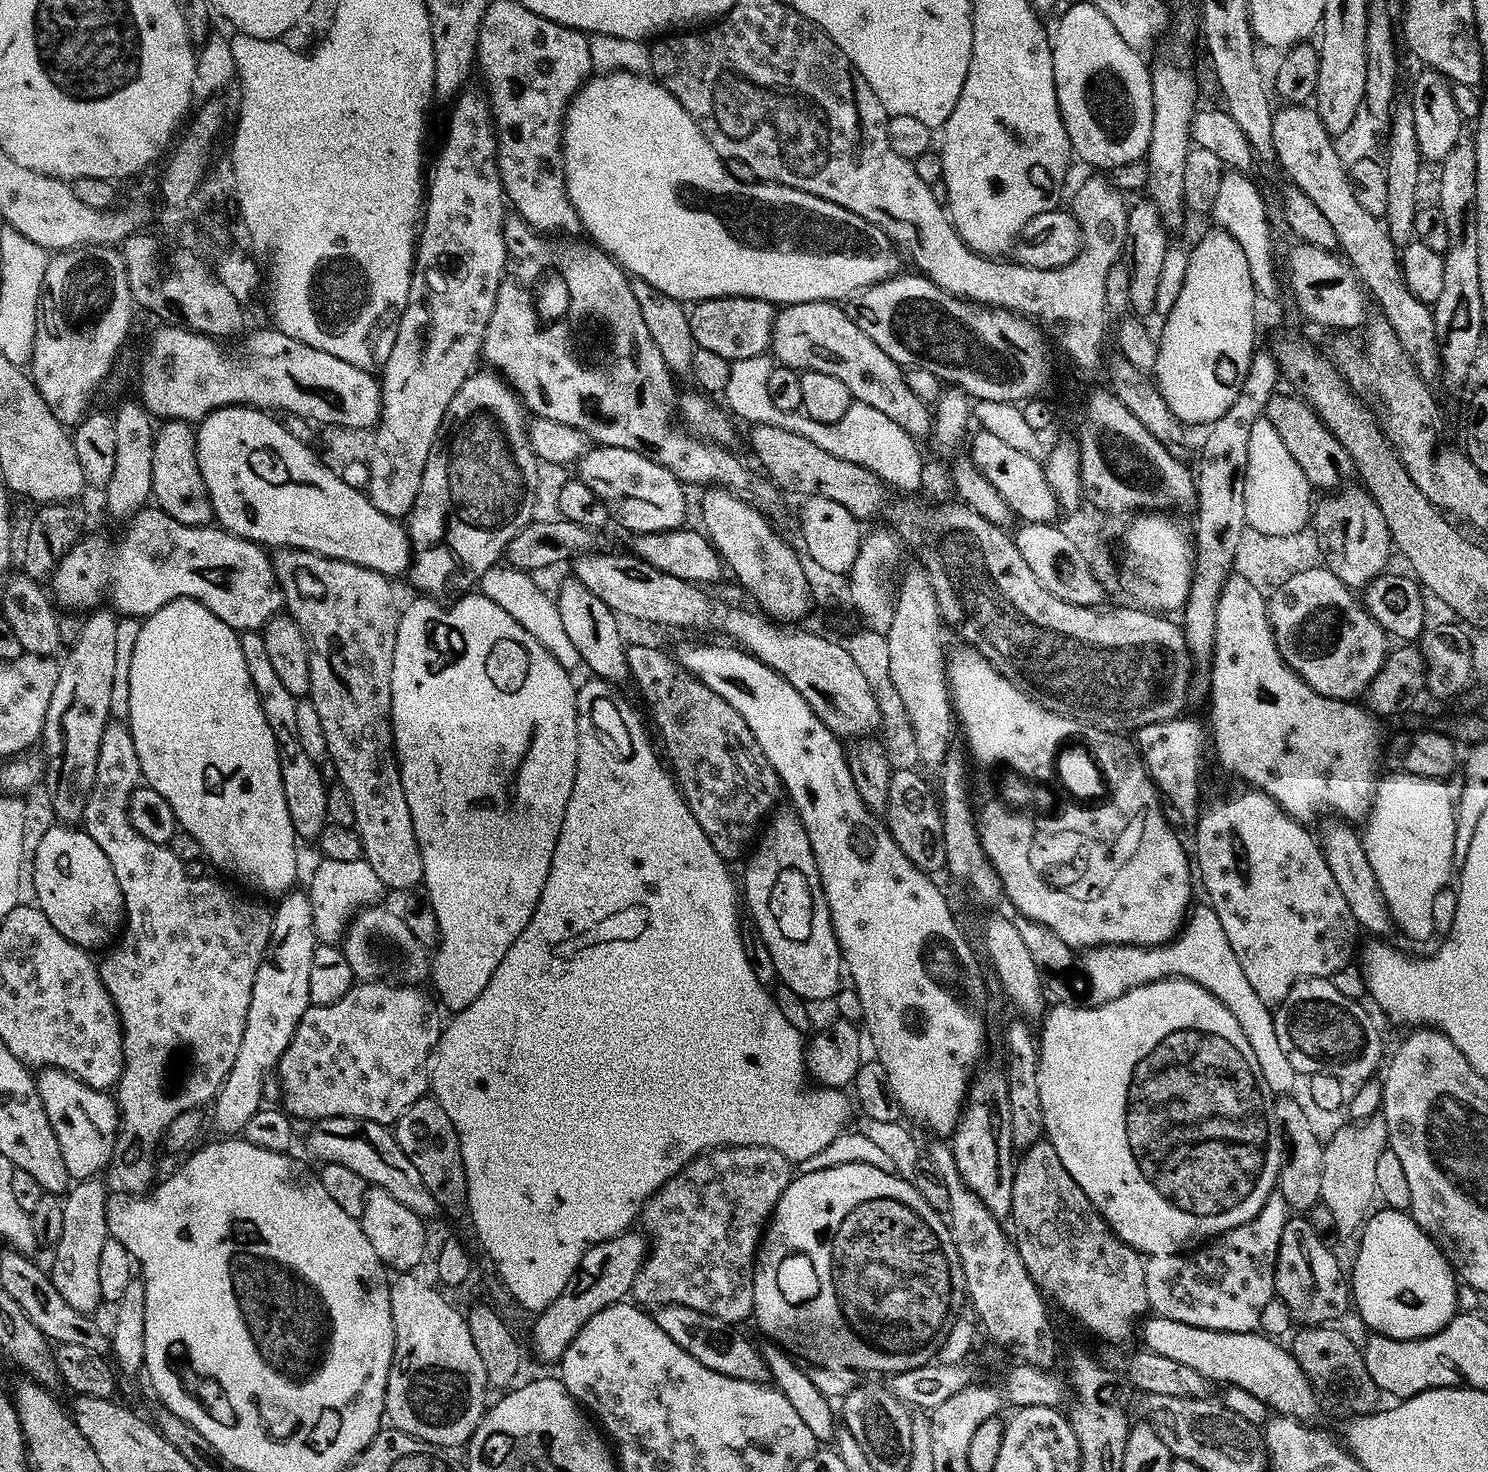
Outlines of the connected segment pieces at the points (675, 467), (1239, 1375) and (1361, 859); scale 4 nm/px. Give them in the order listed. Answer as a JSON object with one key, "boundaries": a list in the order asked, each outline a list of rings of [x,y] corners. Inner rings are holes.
{"boundaries":[[[[519,214],[505,219],[504,241],[508,244],[508,252],[516,252],[516,256],[524,260],[524,268],[528,268],[528,252],[532,252],[536,244],[540,244],[540,256],[544,256],[544,260],[540,260],[540,268],[548,268],[548,264],[556,260],[556,268],[548,268],[548,272],[544,272],[544,288],[540,288],[540,292],[544,292],[544,300],[540,300],[534,313],[536,329],[526,324],[516,328],[518,309],[512,305],[508,295],[501,294],[496,298],[496,309],[490,314],[484,334],[483,363],[488,363],[485,365],[489,369],[495,370],[511,384],[525,409],[533,417],[562,422],[562,426],[578,430],[597,445],[634,450],[673,472],[685,485],[708,484],[704,486],[727,488],[746,503],[755,505],[760,492],[770,488],[767,479],[751,480],[747,466],[739,464],[728,453],[731,451],[683,427],[680,429],[672,425],[672,416],[674,420],[678,412],[678,391],[672,385],[674,374],[666,366],[658,346],[654,346],[654,338],[650,338],[646,322],[642,322],[642,310],[638,310],[632,280],[624,269],[603,248],[597,248],[591,242],[579,244],[576,238],[552,239],[537,234]],[[512,240],[532,240],[532,244],[524,244],[524,248],[520,248],[520,244],[508,244]]],[[[1155,1314],[1149,1315],[1143,1324],[1143,1347],[1147,1351],[1190,1366],[1191,1370],[1196,1370],[1209,1382],[1221,1380],[1221,1385],[1247,1390],[1273,1413],[1308,1422],[1320,1408],[1319,1402],[1316,1401],[1317,1389],[1313,1388],[1312,1383],[1306,1378],[1302,1366],[1298,1366],[1298,1362],[1285,1345],[1283,1348],[1280,1345],[1282,1343],[1269,1335],[1261,1334],[1259,1331],[1206,1330]]],[[[1324,818],[1319,821],[1318,839],[1320,849],[1338,887],[1342,890],[1346,903],[1356,919],[1356,923],[1366,933],[1376,938],[1391,937],[1394,932],[1392,915],[1386,906],[1386,898],[1382,894],[1382,886],[1378,886],[1378,878],[1374,878],[1374,866],[1370,866],[1370,858],[1366,858],[1364,842],[1359,831],[1356,832],[1351,823],[1343,818]]]]}

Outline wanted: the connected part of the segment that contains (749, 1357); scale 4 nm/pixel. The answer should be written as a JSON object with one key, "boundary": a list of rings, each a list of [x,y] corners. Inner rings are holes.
{"boundary":[[[661,1304],[655,1309],[654,1319],[662,1331],[682,1346],[690,1358],[698,1358],[702,1366],[710,1366],[710,1370],[718,1370],[718,1374],[726,1374],[730,1378],[749,1380],[755,1384],[768,1384],[770,1377],[767,1364],[761,1351],[739,1331],[737,1325],[727,1324],[722,1318],[706,1314],[702,1310],[690,1310],[690,1306],[677,1304]]]}

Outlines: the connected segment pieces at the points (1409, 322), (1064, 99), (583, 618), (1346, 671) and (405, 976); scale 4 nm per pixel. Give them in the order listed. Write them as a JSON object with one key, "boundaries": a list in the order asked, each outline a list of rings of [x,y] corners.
{"boundaries":[[[[1304,104],[1280,106],[1272,113],[1272,150],[1276,162],[1280,162],[1295,187],[1313,199],[1314,204],[1326,214],[1330,226],[1334,226],[1339,247],[1355,269],[1365,289],[1380,303],[1382,314],[1394,326],[1402,350],[1427,382],[1441,375],[1440,343],[1436,338],[1436,323],[1432,308],[1410,294],[1400,271],[1398,248],[1391,241],[1381,217],[1367,213],[1354,198],[1349,180],[1349,169],[1338,158],[1332,133],[1326,130],[1315,107]]],[[[1091,2],[1070,5],[1061,14],[1056,32],[1054,28],[1051,33],[1050,43],[1056,97],[1073,153],[1086,159],[1096,170],[1110,170],[1126,162],[1144,160],[1148,154],[1154,122],[1152,74],[1149,65],[1144,65],[1145,57],[1126,46],[1126,41],[1119,36],[1118,30],[1114,30],[1113,24],[1106,19],[1106,14],[1102,14],[1102,10],[1098,10]]],[[[568,576],[561,582],[554,599],[561,615],[562,626],[565,627],[570,642],[573,642],[574,648],[578,650],[583,665],[586,668],[588,666],[597,679],[605,680],[614,686],[621,686],[624,682],[626,684],[630,678],[627,647],[616,614],[574,576]]],[[[1321,566],[1294,574],[1267,597],[1268,621],[1284,661],[1314,690],[1318,690],[1318,694],[1349,702],[1355,701],[1356,695],[1368,691],[1369,684],[1379,672],[1390,648],[1390,640],[1384,628],[1378,626],[1363,603],[1352,596],[1355,596],[1353,589],[1344,585],[1330,569]]],[[[372,906],[365,907],[362,912],[364,916],[357,915],[355,917],[355,919],[357,918],[357,925],[349,923],[343,933],[342,951],[346,962],[350,964],[353,977],[360,982],[382,980],[385,982],[403,982],[409,986],[419,985],[421,983],[419,980],[427,981],[430,976],[430,956],[429,953],[424,953],[427,952],[425,945],[420,944],[418,938],[414,938],[414,934],[410,934],[410,930],[406,930],[406,922],[391,918],[376,920],[376,910]]]]}

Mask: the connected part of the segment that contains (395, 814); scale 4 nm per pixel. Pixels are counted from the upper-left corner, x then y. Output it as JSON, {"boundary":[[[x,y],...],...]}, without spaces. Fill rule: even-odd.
{"boundary":[[[277,548],[271,553],[270,559],[272,561],[272,569],[276,575],[276,583],[280,585],[280,588],[284,592],[284,599],[286,601],[286,612],[287,615],[291,616],[292,619],[298,622],[298,626],[304,632],[304,637],[308,643],[308,661],[310,662],[310,699],[314,702],[314,710],[318,710],[318,718],[322,718],[322,730],[326,734],[326,746],[328,747],[328,758],[334,762],[334,767],[337,771],[337,781],[344,787],[350,794],[350,802],[354,806],[354,827],[356,833],[360,836],[362,842],[362,850],[364,851],[362,859],[366,863],[370,864],[371,869],[378,874],[378,878],[384,884],[385,889],[393,890],[399,888],[411,888],[415,889],[417,885],[423,881],[424,878],[424,867],[422,866],[422,854],[420,853],[420,847],[416,841],[416,835],[414,834],[414,822],[410,818],[410,806],[406,806],[406,794],[402,790],[402,782],[400,781],[400,765],[396,762],[396,750],[394,747],[394,741],[392,738],[392,691],[390,690],[390,678],[392,677],[392,663],[394,662],[394,642],[398,638],[398,622],[400,621],[401,609],[396,608],[396,596],[392,593],[393,581],[389,577],[382,575],[381,572],[375,572],[369,568],[363,568],[357,564],[351,564],[345,560],[335,560],[329,556],[319,556],[316,552],[307,552],[301,548]]]}

